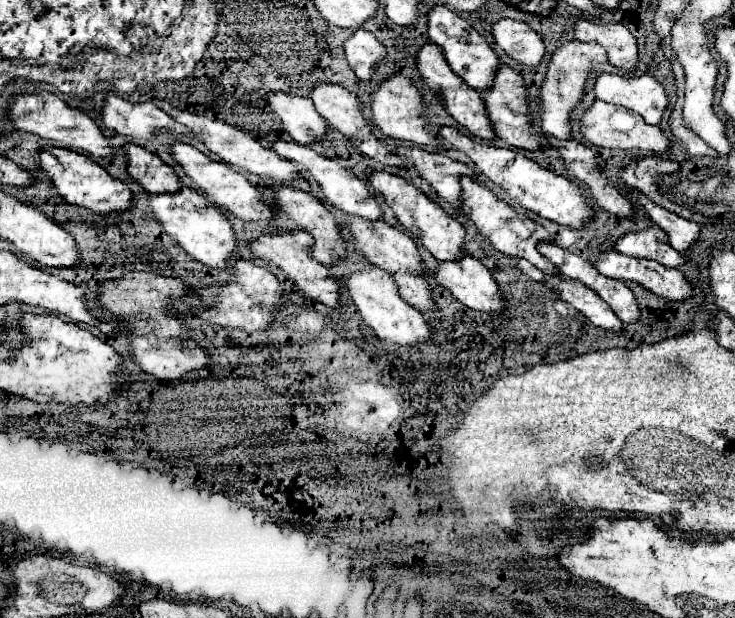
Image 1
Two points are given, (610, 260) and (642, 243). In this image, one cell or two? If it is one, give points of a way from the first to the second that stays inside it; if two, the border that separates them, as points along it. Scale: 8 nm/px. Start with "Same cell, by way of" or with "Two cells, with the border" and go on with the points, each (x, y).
Two cells, with the border (613, 249), (622, 252), (623, 254), (629, 255), (630, 257), (640, 259), (650, 258), (652, 261), (659, 262), (660, 265), (672, 269), (679, 269)

